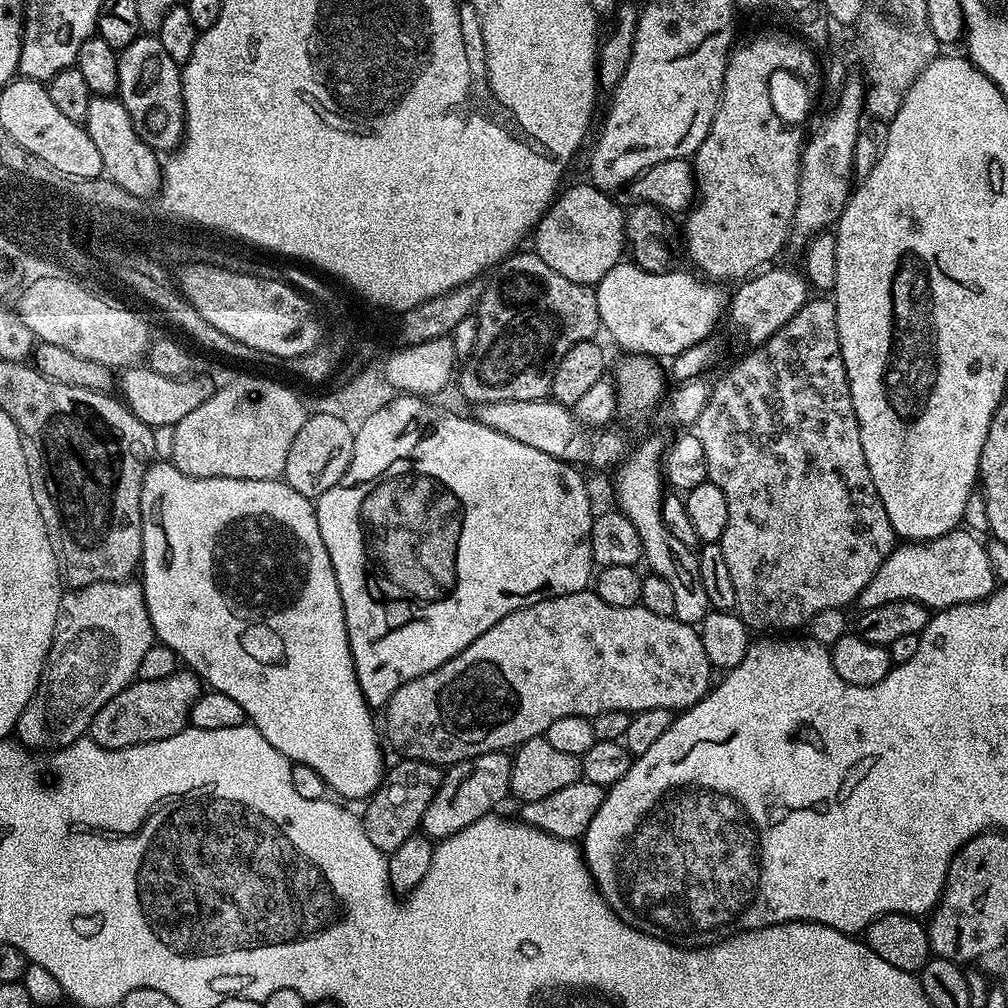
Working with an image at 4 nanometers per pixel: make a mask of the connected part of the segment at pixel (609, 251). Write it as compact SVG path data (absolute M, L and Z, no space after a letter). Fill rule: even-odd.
M590 182L566 188L534 230L536 255L550 266L550 270L558 270L562 278L570 278L570 282L599 284L615 264L621 263L623 256L620 255L626 252L626 212L612 199L609 193L595 188Z

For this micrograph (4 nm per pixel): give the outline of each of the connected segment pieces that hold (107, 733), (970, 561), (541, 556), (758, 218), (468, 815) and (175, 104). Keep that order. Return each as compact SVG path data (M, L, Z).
M178 670L170 678L137 679L94 714L87 735L99 748L129 748L170 738L189 727L192 707L201 691L202 681L191 670Z
M957 530L933 540L904 542L893 548L874 578L866 582L858 604L867 610L886 602L913 600L929 610L939 610L985 600L997 587L985 541L967 530Z
M397 394L390 403L382 406L382 410L377 410L372 417L366 418L366 422L355 429L354 454L350 458L346 474L342 474L338 486L330 486L330 490L326 490L326 494L318 497L314 504L320 537L330 554L334 578L342 594L342 610L346 618L356 677L368 707L373 710L383 709L398 686L450 662L450 658L466 650L470 642L486 634L490 626L502 622L506 614L519 608L528 608L539 600L549 600L552 596L583 592L594 576L594 511L592 512L592 496L588 493L588 484L580 473L583 471L550 454L542 454L542 450L534 450L534 446L514 442L514 438L506 438L506 434L498 434L498 430L482 426L475 418L468 417L467 420L456 412L447 412L432 403L436 402L423 396Z
M764 32L740 49L737 47L728 57L720 105L716 107L702 146L698 146L694 153L696 195L687 213L688 221L684 224L684 248L688 251L689 262L693 264L691 267L709 281L740 282L751 277L757 270L771 265L775 261L772 259L783 250L784 243L792 236L792 219L798 206L802 135L799 127L788 124L775 114L770 102L769 83L770 76L781 66L810 65L813 49L805 44L792 36Z
M507 751L487 752L472 760L463 760L451 765L444 772L444 780L440 784L438 794L434 794L422 814L420 828L423 835L439 842L458 834L458 830L466 830L466 826L478 822L483 816L493 815L499 809L496 807L504 799L509 799L512 790L511 769L512 756Z
M142 34L130 42L130 46L119 49L116 58L116 73L118 74L118 99L126 106L130 114L130 122L138 134L152 149L160 154L168 154L180 147L184 138L184 95L180 74L182 68L166 54L159 35Z

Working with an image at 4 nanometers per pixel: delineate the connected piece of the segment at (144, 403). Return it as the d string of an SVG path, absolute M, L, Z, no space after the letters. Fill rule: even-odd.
M133 366L125 368L119 373L118 388L120 384L119 395L123 403L127 404L129 410L134 413L146 427L154 428L171 428L190 410L198 410L206 398L210 398L214 391L214 383L208 376L189 375L187 378L177 378L158 374L154 369L147 366Z

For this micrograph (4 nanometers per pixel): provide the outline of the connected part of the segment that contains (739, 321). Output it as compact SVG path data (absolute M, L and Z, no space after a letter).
M769 267L745 279L733 296L731 293L726 308L727 319L732 319L733 326L752 346L764 344L774 333L782 330L782 326L786 326L786 322L790 322L790 318L794 318L794 314L798 314L798 310L802 310L802 306L810 299L810 285L805 280L803 271L776 267Z

